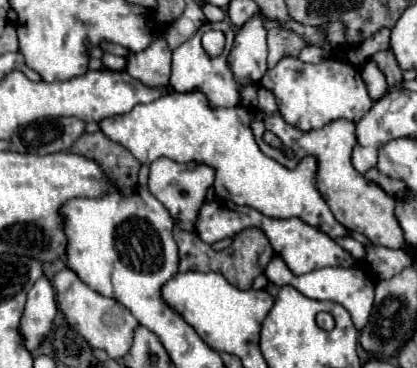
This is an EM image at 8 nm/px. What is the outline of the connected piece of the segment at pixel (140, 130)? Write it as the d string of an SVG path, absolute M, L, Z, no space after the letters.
M200 90L192 92L168 92L150 104L138 104L126 114L104 118L100 122L102 132L114 142L128 148L142 164L152 164L156 158L170 158L186 164L206 164L216 170L214 192L234 204L250 206L272 218L298 216L332 240L348 236L348 228L336 222L330 206L318 192L318 160L304 156L296 168L288 170L276 160L262 154L250 128L254 114L244 106L216 108Z

